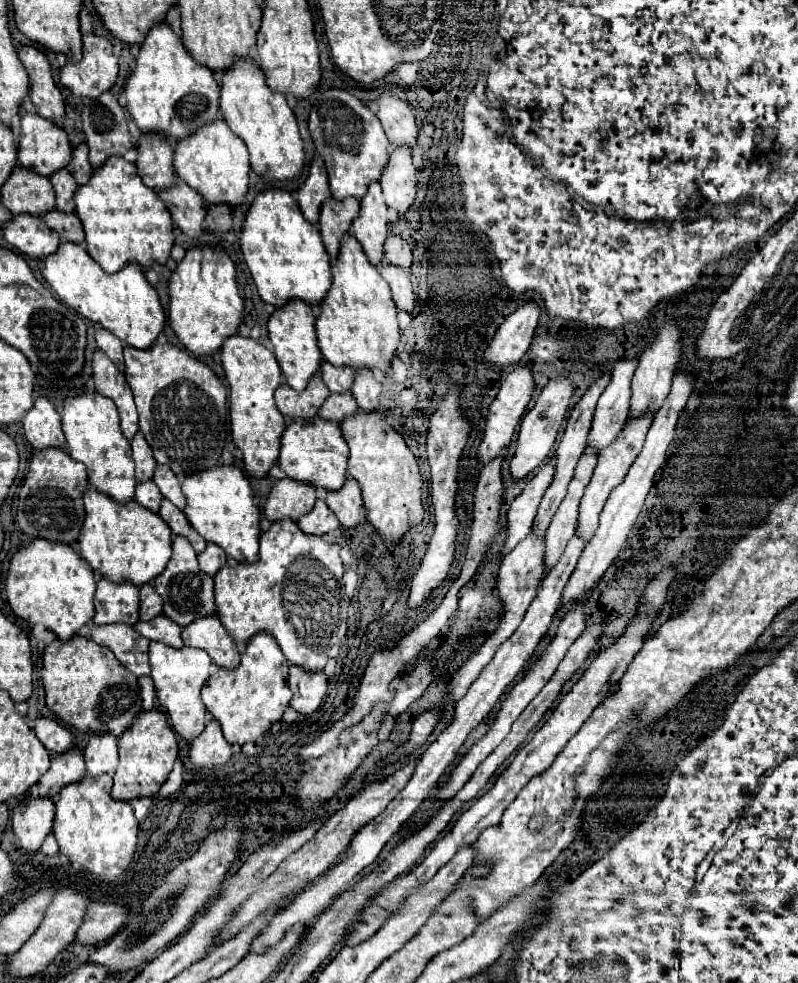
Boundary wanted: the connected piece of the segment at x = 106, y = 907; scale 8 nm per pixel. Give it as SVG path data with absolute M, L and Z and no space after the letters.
M89 903L83 923L75 933L75 943L97 945L111 939L127 919L127 909L115 903Z

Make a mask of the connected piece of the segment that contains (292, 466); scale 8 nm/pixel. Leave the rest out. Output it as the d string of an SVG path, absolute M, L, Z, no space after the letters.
M321 417L313 419L313 423L297 419L297 423L289 423L283 433L279 467L285 471L289 479L307 483L315 489L339 491L347 479L347 457L349 457L349 447L337 423L329 423Z

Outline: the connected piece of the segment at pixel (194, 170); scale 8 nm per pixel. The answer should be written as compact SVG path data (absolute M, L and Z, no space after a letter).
M225 121L211 123L211 127L203 127L193 135L193 139L185 139L185 143L177 143L175 147L175 171L189 187L193 187L203 199L211 205L229 205L239 207L245 201L249 191L249 153L245 143L229 131Z

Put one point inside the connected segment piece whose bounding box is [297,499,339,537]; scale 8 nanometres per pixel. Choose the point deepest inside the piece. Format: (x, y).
(320, 521)

